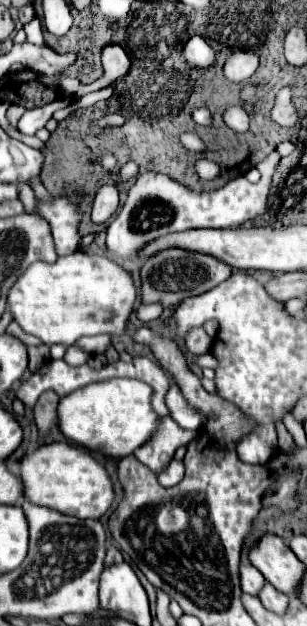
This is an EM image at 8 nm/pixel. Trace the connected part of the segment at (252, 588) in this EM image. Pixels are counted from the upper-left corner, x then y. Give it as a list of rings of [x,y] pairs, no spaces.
[[[252,565],[240,567],[240,579],[242,579],[242,591],[248,593],[248,595],[258,595],[260,589],[264,587],[264,583],[266,583],[262,573],[258,569],[254,569]]]

